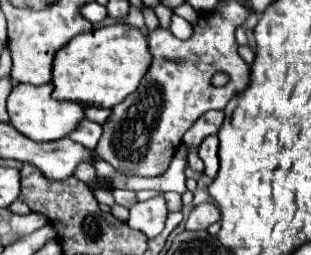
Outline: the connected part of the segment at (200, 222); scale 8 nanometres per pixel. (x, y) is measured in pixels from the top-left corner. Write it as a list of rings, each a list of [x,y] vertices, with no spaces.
[[[200,203],[192,209],[188,221],[186,221],[186,229],[190,231],[200,231],[200,229],[208,229],[212,223],[220,221],[220,211],[216,205],[212,203]]]

